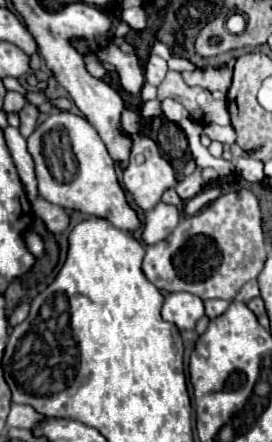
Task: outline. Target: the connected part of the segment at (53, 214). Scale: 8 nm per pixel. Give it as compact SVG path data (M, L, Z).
M36 198L32 202L32 210L36 216L40 216L46 224L46 228L52 232L52 234L62 234L66 228L68 228L68 214L62 206L56 206L56 204L50 204L46 202L44 198Z

